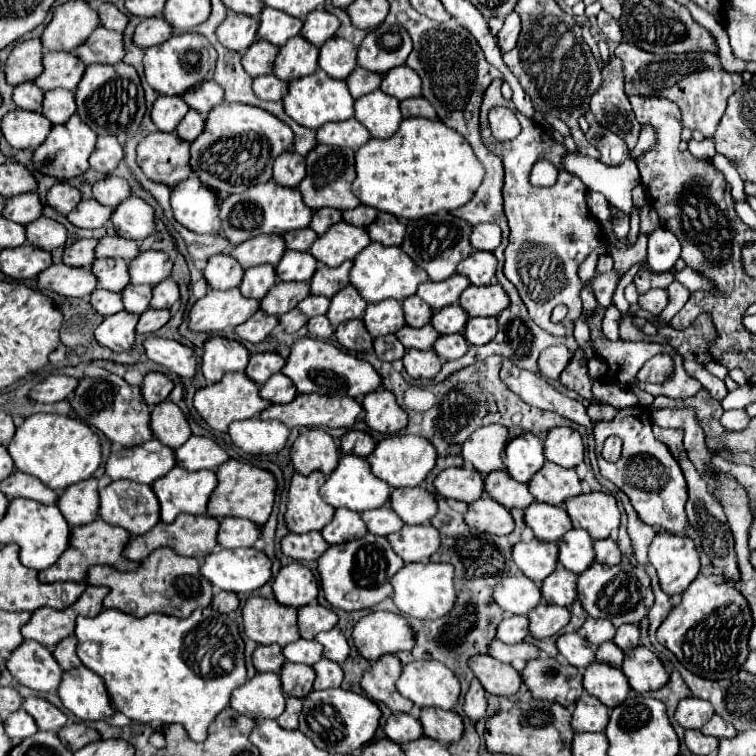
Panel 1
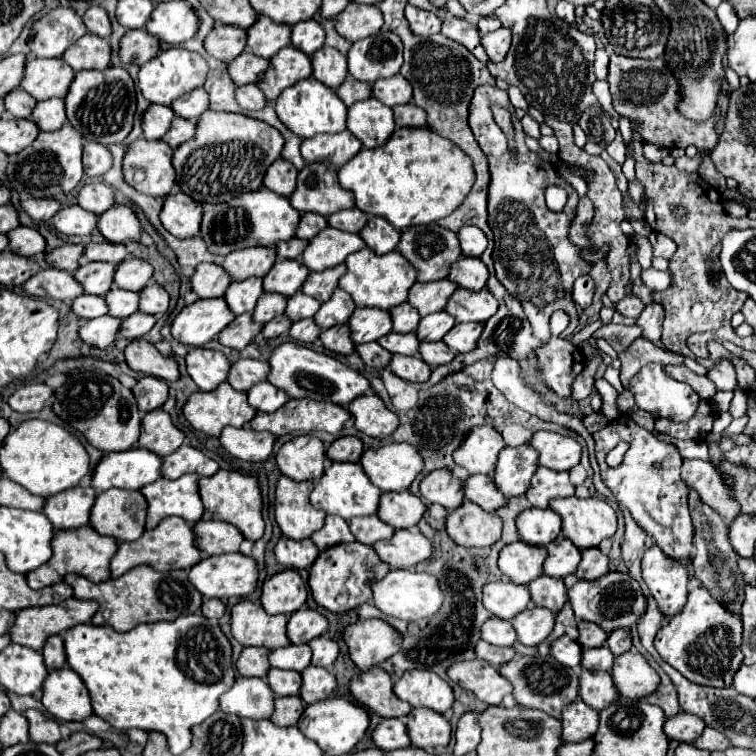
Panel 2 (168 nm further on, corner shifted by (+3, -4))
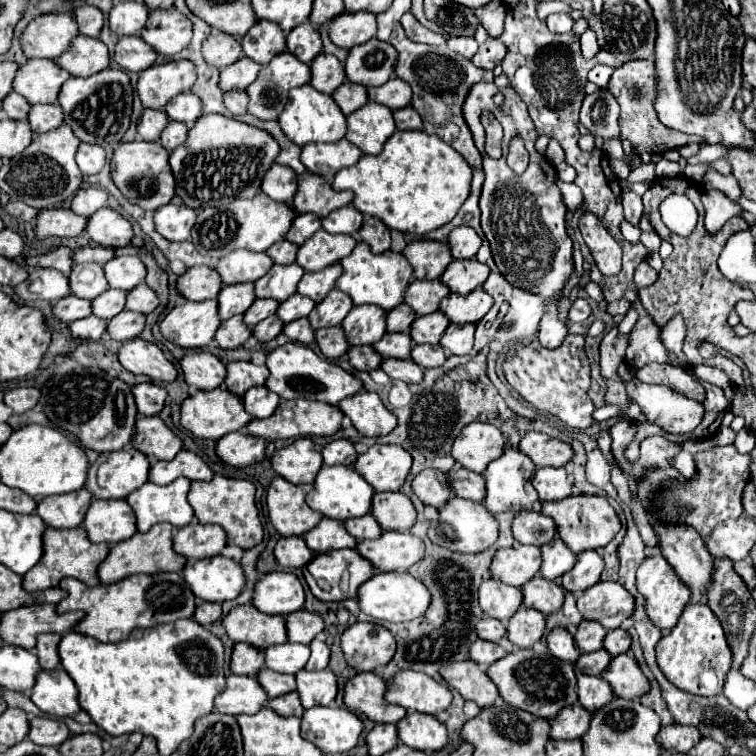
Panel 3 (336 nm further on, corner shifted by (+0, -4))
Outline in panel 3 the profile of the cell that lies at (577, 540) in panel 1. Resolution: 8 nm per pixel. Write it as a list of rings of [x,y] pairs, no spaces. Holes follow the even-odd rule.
[[[554,538],[552,542],[544,544],[542,548],[542,566],[540,566],[540,574],[548,580],[556,580],[560,578],[564,572],[568,572],[574,562],[576,562],[576,556],[574,552],[560,540],[560,538]]]

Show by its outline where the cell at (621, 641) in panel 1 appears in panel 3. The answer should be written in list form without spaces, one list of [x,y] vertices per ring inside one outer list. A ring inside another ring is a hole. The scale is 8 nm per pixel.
[[[610,630],[606,636],[604,636],[604,648],[610,656],[618,656],[622,652],[628,652],[630,650],[630,634],[626,630]]]

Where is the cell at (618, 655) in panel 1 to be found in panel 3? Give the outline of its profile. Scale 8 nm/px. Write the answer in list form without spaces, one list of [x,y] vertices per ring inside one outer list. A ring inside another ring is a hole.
[[[596,650],[596,652],[588,652],[588,654],[580,654],[576,660],[576,668],[582,674],[600,676],[606,670],[606,666],[610,664],[610,660],[612,660],[612,656],[606,650]]]

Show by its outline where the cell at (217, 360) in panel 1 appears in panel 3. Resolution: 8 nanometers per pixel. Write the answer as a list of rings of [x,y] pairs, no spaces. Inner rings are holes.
[[[188,352],[180,360],[180,366],[184,370],[186,384],[198,390],[218,388],[226,378],[224,364],[208,352]]]

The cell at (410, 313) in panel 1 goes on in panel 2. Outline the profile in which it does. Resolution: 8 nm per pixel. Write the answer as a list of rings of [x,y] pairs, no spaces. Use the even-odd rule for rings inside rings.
[[[409,302],[395,306],[391,310],[391,316],[393,316],[393,330],[395,332],[413,332],[413,330],[417,330],[419,320],[421,320],[419,312]]]

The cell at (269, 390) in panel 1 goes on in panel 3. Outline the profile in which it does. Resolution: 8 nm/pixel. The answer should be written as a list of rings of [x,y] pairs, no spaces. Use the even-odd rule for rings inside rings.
[[[254,386],[244,394],[244,408],[252,418],[268,418],[278,408],[278,394],[270,392],[266,386]]]

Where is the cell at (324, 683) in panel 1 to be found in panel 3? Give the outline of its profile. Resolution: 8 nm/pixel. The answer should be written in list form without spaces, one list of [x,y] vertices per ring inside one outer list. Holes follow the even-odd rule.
[[[300,670],[296,674],[296,684],[298,684],[298,694],[302,706],[314,708],[314,706],[330,706],[336,698],[338,684],[336,676],[332,670]]]

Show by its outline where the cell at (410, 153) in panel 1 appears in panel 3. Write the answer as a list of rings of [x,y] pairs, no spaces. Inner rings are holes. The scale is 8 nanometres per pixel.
[[[394,132],[378,156],[362,156],[356,166],[336,174],[334,190],[352,190],[352,206],[380,218],[390,230],[424,236],[448,224],[470,194],[472,170],[466,160],[438,136],[424,132]]]

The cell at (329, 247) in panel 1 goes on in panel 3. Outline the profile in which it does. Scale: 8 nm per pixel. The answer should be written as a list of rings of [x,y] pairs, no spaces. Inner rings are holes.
[[[318,230],[312,238],[308,238],[296,254],[296,264],[306,272],[318,272],[330,264],[340,262],[348,256],[356,246],[352,236],[334,236],[324,230]]]

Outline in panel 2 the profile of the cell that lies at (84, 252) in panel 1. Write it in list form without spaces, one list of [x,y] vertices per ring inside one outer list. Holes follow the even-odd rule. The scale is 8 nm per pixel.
[[[63,244],[55,250],[51,250],[45,260],[59,270],[67,270],[67,272],[75,272],[79,268],[79,264],[83,262],[83,244]]]

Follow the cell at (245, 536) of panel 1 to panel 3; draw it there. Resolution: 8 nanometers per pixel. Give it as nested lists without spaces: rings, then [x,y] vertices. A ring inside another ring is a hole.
[[[192,522],[174,534],[174,552],[188,560],[200,560],[220,554],[226,546],[226,534],[220,526]]]

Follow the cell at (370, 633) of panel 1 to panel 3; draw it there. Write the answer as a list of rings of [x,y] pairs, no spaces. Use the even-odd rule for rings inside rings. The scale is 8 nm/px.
[[[356,622],[342,634],[342,650],[346,662],[356,672],[372,672],[392,660],[396,640],[390,630],[380,624]]]

